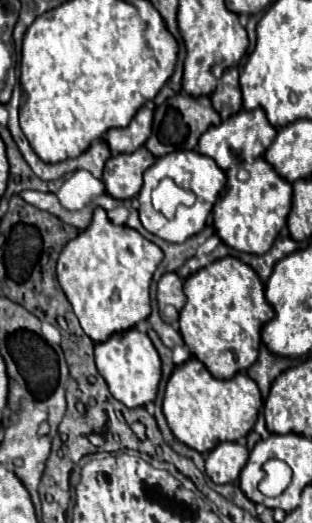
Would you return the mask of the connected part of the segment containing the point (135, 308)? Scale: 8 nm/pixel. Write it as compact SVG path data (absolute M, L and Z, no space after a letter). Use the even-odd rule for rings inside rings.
M101 207L95 209L89 229L63 247L57 261L59 285L73 305L83 331L95 343L103 343L117 331L133 329L149 317L149 283L161 259L163 251L155 243L131 227L113 225Z

